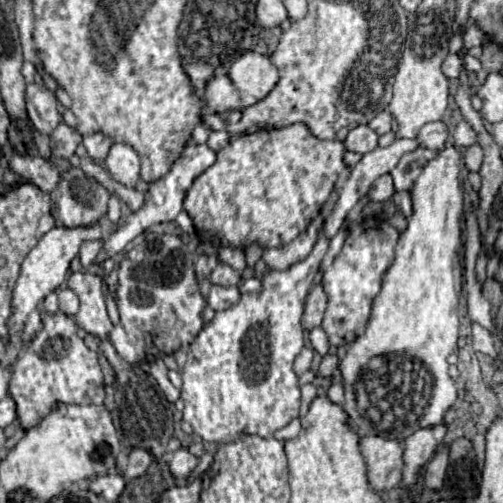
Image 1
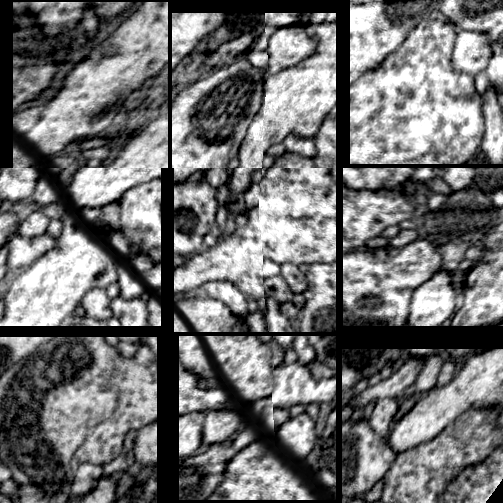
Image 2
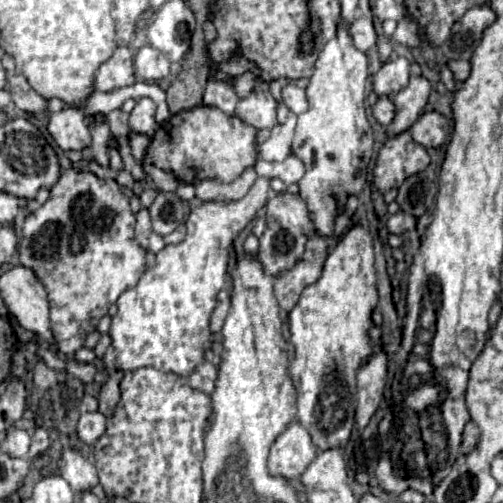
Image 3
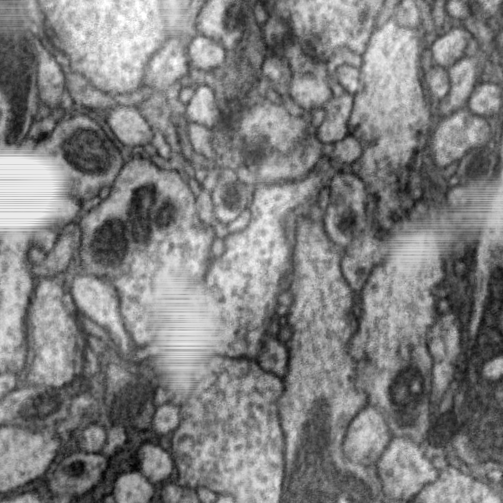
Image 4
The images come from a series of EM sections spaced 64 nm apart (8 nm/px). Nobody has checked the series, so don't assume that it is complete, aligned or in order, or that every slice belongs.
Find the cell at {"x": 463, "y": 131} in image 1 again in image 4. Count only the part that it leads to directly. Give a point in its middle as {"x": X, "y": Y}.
{"x": 436, "y": 80}

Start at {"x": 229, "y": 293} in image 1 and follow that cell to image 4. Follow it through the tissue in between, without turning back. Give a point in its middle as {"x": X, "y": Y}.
{"x": 204, "y": 201}

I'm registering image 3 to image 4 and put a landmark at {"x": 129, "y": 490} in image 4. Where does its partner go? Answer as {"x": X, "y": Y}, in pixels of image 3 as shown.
{"x": 47, "y": 497}

